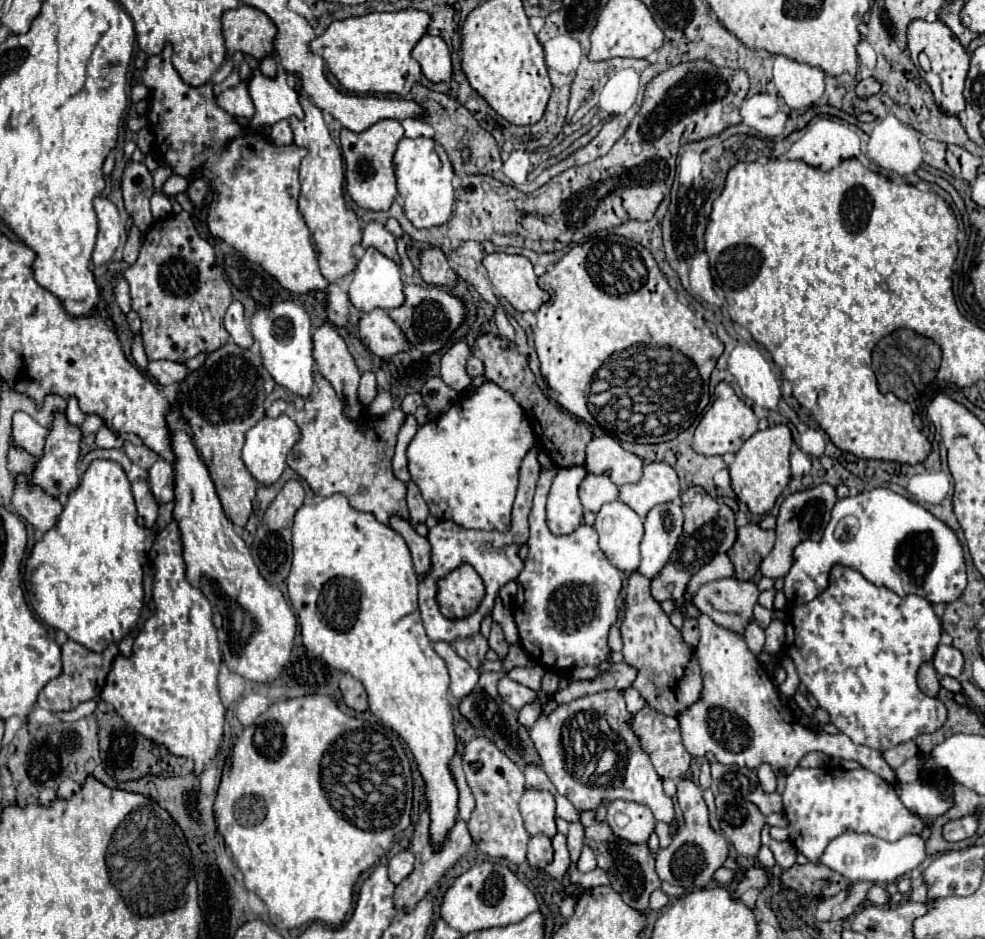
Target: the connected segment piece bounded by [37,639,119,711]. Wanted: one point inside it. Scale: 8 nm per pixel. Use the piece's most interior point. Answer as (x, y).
(84, 672)

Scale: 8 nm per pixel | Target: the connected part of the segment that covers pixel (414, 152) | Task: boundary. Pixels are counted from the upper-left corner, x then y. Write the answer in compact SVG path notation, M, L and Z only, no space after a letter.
M403 137L397 145L393 165L395 165L395 177L397 177L397 191L405 199L403 209L405 209L407 219L417 229L443 225L451 217L453 201L455 201L453 185L451 185L455 173L443 147L439 147L439 143L435 143L433 139Z

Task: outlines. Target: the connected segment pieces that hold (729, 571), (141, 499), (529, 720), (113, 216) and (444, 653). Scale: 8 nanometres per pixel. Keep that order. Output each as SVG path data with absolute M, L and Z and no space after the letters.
M717 555L713 561L707 563L705 567L701 567L691 577L691 581L687 583L684 593L685 601L691 601L701 585L705 585L709 581L715 581L719 577L733 577L733 575L735 575L735 569L733 569L731 559L727 555Z
M133 481L133 497L137 505L137 523L141 527L151 529L155 525L159 505L155 503L153 495L149 493L149 487L145 481Z
M541 697L535 703L523 707L523 711L519 711L519 723L523 723L525 727L531 727L539 715L541 715Z
M95 197L93 205L99 219L99 233L97 233L97 243L93 251L93 263L95 267L99 267L99 265L105 265L113 257L115 249L119 247L123 225L117 213L117 207L109 199Z
M437 641L433 647L439 653L439 657L447 663L447 669L449 669L449 675L451 675L451 685L449 685L451 695L455 699L469 695L473 691L477 679L479 679L479 673L475 669L471 669L471 665L457 655L457 651L453 649L451 643Z

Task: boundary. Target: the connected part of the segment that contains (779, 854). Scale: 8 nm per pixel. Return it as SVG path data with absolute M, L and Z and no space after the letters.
M766 825L761 831L761 843L767 845L773 851L775 861L783 869L787 869L787 867L791 867L795 863L795 859L797 859L795 845L791 841L775 841L775 839L772 839L769 834L769 827L766 827Z

